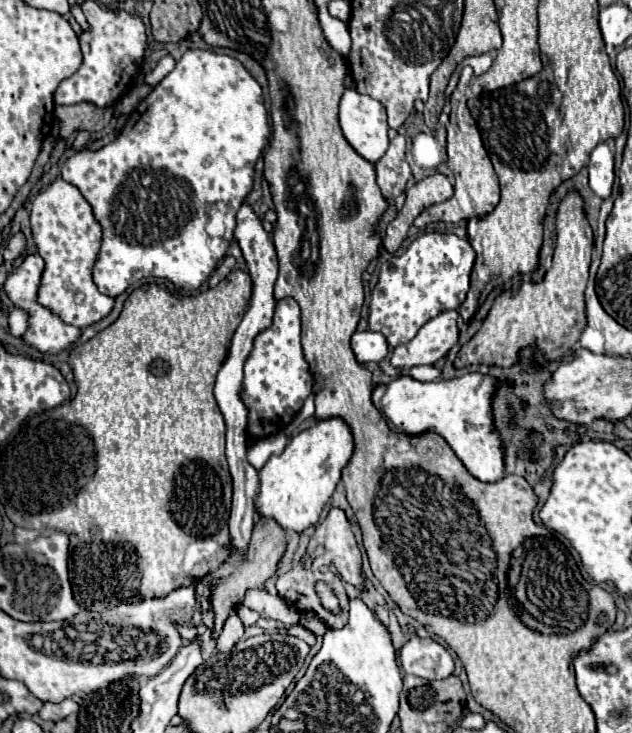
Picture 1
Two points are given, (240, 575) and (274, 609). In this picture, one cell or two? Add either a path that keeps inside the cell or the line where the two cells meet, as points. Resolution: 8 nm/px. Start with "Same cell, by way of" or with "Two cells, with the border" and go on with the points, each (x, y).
Two cells, with the border (259, 618), (259, 615), (255, 611), (247, 610), (247, 607), (243, 604), (243, 602), (245, 599), (245, 594), (250, 589), (263, 588)

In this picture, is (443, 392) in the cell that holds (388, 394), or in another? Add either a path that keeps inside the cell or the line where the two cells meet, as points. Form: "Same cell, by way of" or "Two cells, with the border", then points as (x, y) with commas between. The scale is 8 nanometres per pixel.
Same cell, by way of (416, 404)

